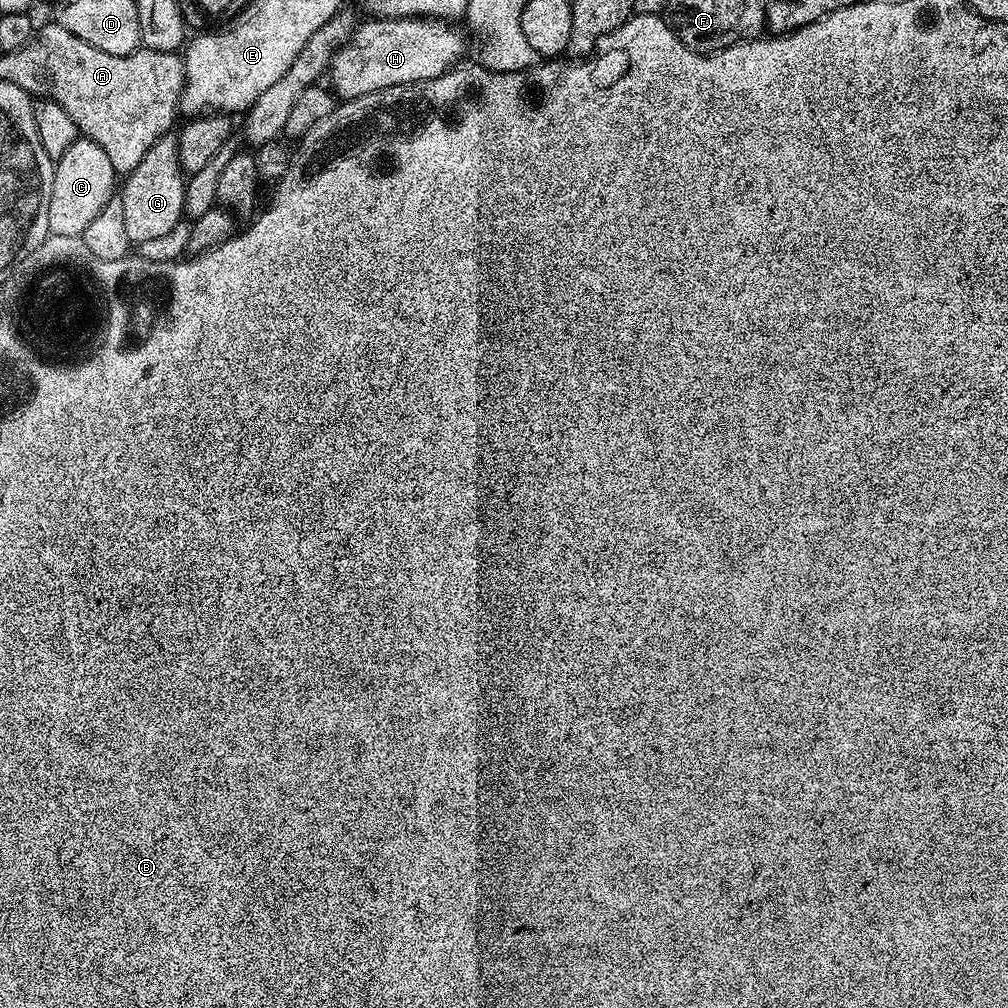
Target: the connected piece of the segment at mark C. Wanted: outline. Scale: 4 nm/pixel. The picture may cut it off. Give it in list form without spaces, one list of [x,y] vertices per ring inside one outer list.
[[[78,139],[62,158],[55,161],[52,170],[52,189],[50,190],[50,226],[49,233],[83,236],[86,226],[102,214],[106,202],[114,198],[118,188],[118,173],[110,166],[106,150],[93,140]]]

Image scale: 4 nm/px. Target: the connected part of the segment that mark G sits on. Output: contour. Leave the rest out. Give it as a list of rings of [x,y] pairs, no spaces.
[[[175,135],[160,136],[138,166],[127,173],[118,192],[118,199],[122,202],[122,214],[125,215],[124,223],[129,243],[139,246],[142,242],[154,241],[164,234],[170,234],[174,226],[182,223],[185,217],[185,183],[186,174],[180,169]]]

